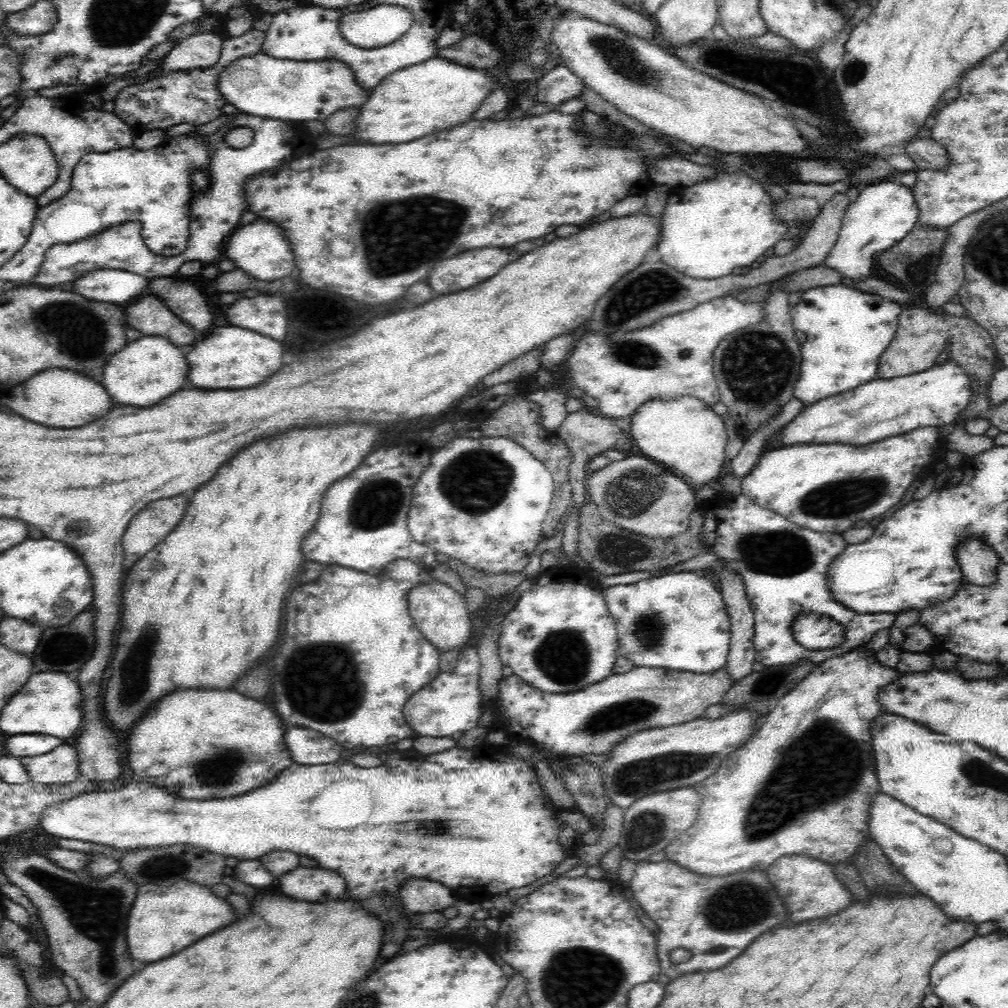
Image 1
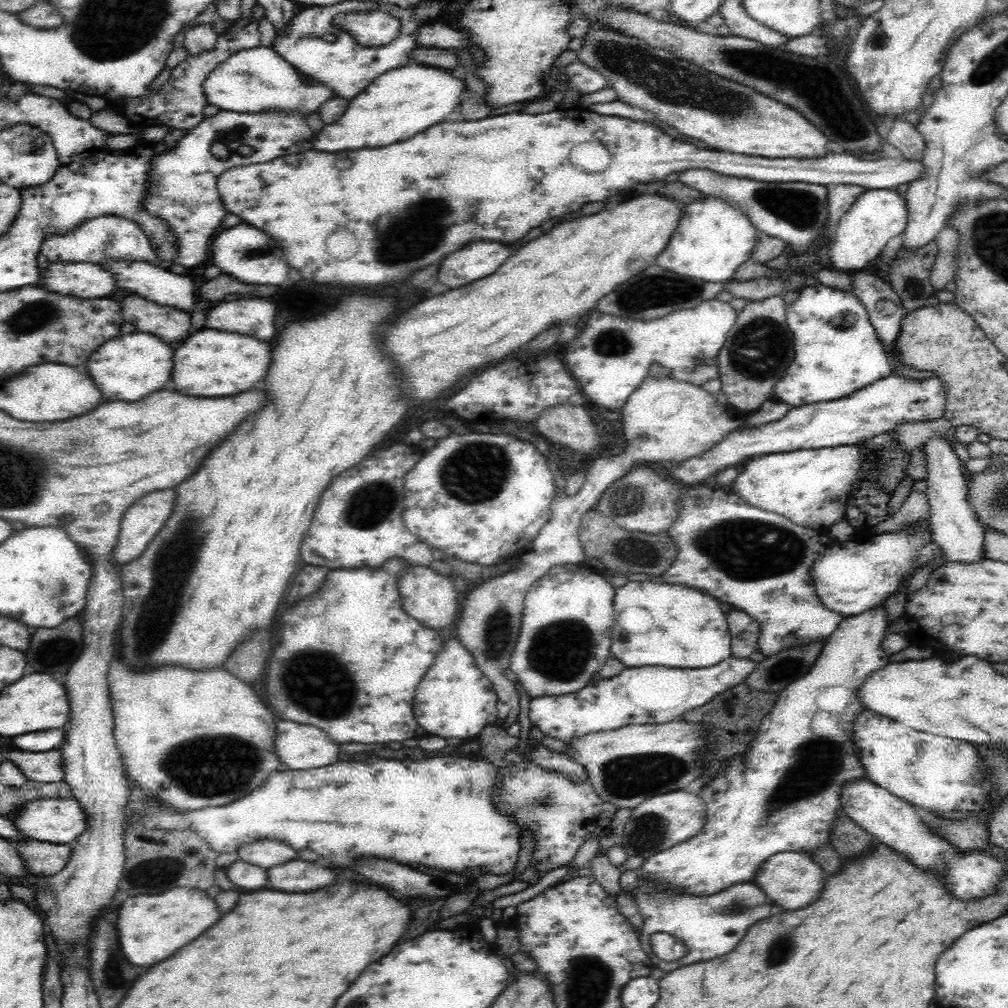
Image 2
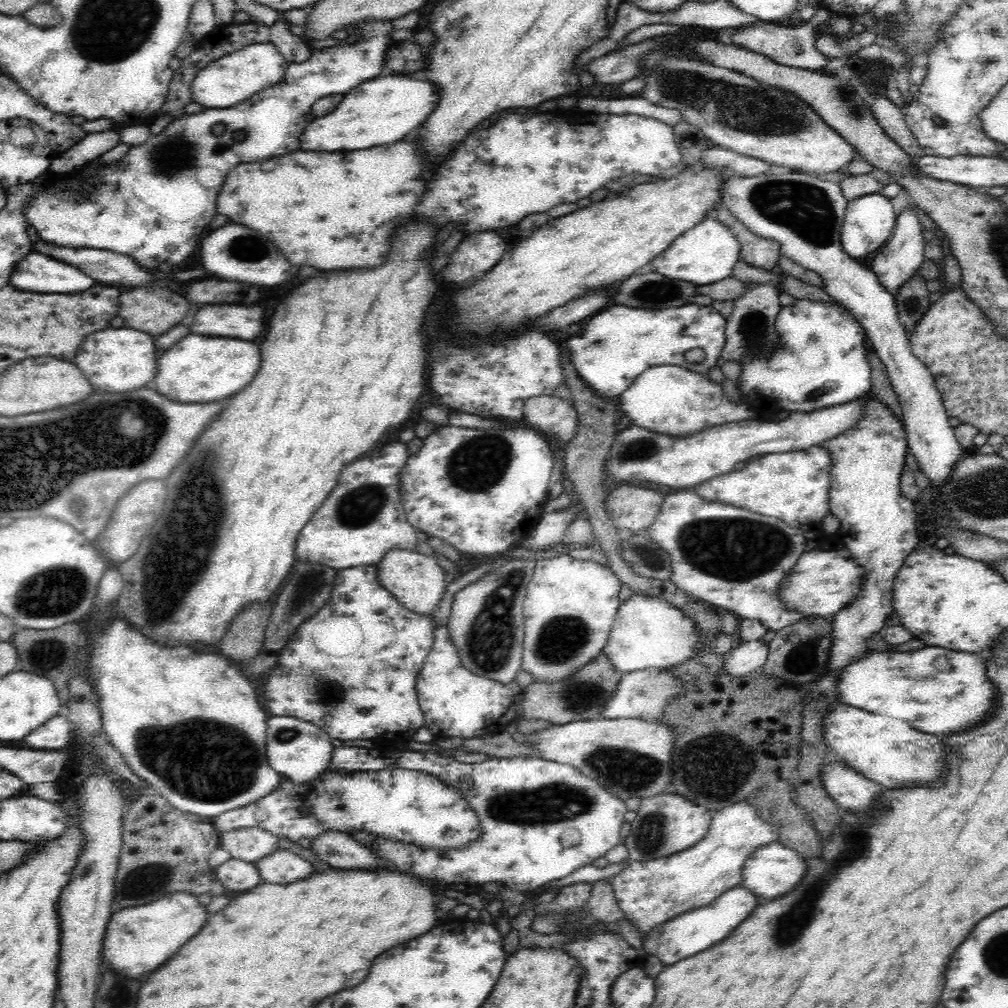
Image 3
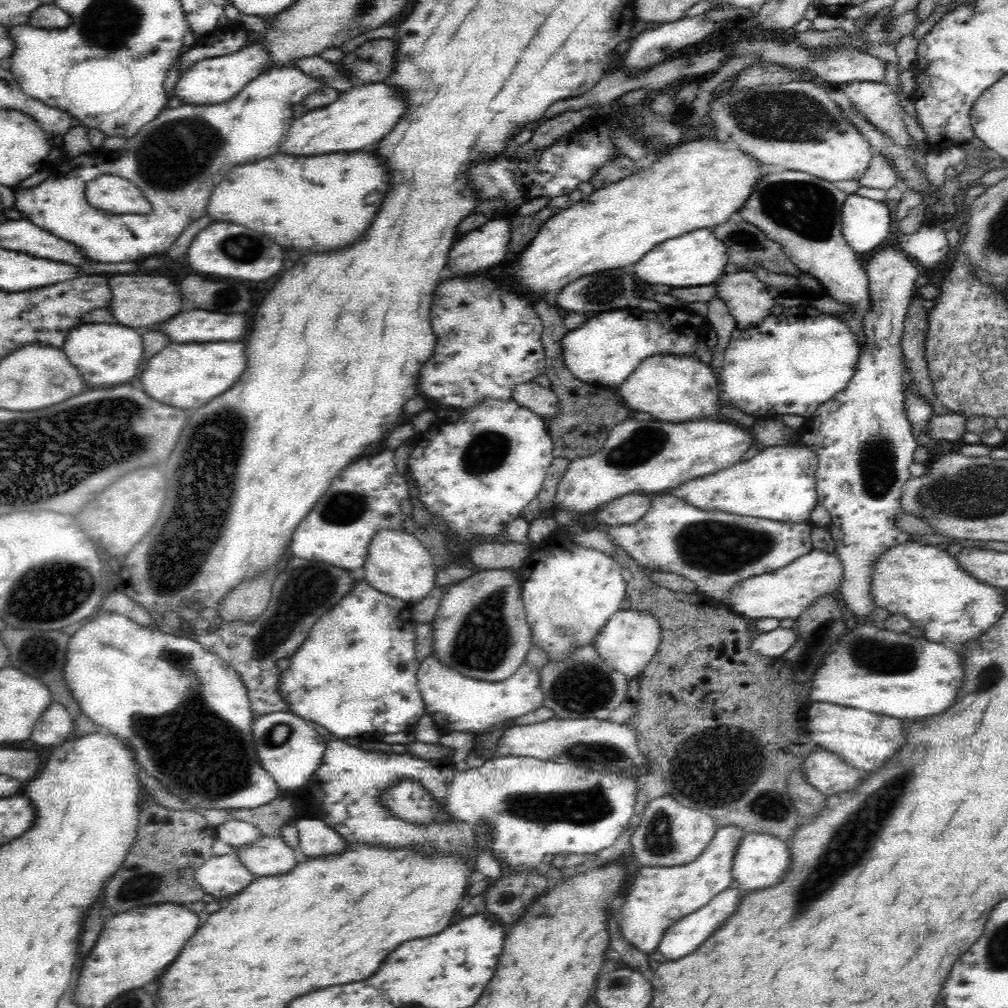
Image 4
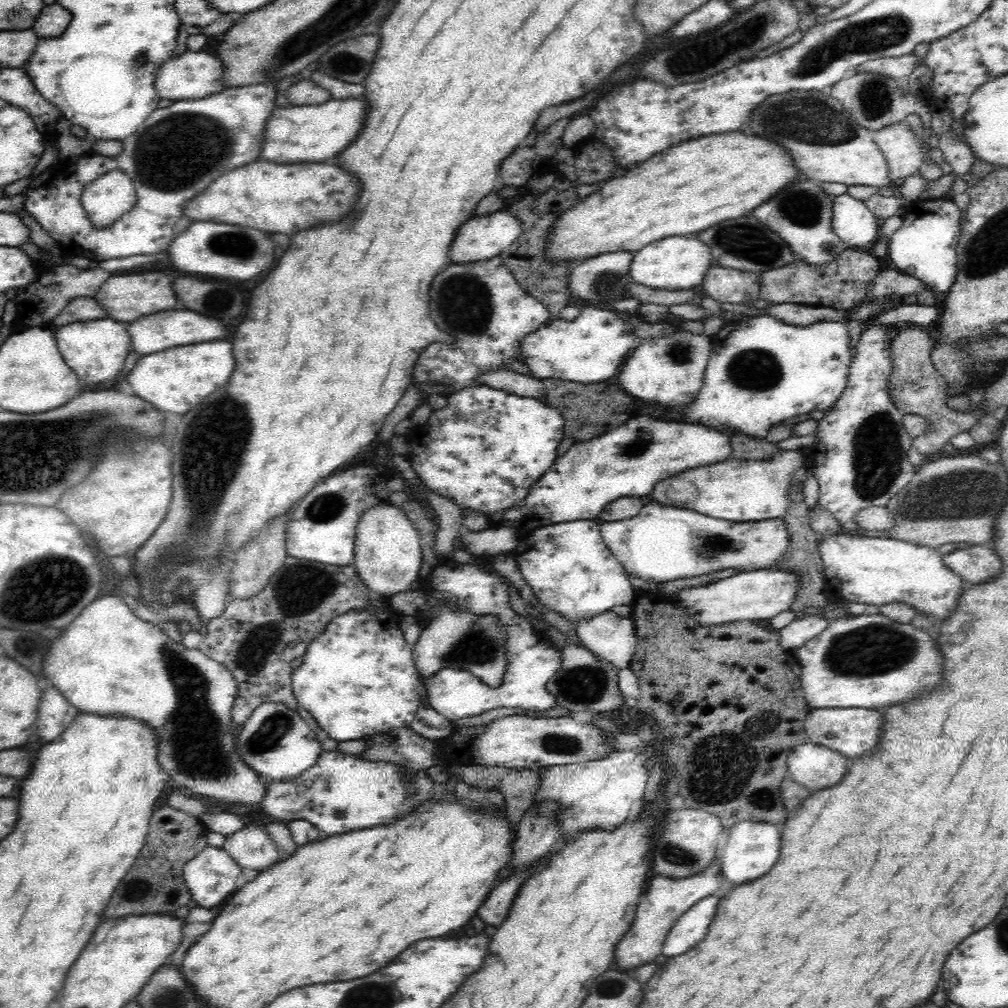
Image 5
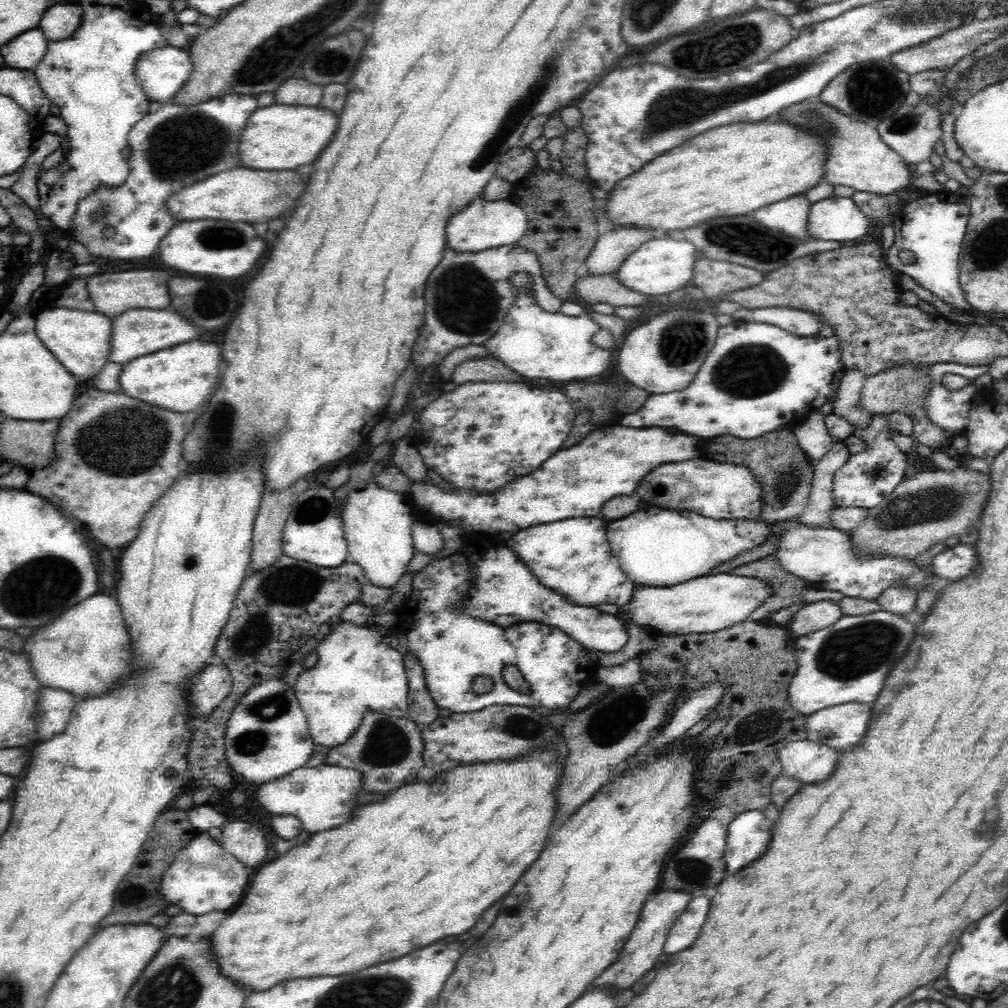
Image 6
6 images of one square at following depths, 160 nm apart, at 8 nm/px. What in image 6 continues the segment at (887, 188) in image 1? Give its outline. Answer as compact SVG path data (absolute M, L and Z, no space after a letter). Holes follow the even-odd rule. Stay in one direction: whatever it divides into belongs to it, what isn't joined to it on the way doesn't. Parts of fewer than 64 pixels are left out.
M834 194L811 206L808 232L817 240L858 242L868 232L868 217L853 197Z

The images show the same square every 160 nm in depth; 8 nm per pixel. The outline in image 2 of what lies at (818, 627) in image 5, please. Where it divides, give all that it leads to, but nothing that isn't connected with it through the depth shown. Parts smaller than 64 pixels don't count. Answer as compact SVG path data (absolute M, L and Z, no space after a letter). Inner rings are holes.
M730 657L716 666L703 669L627 667L612 678L594 680L572 694L531 698L528 716L531 726L542 731L544 736L568 744L584 735L625 726L661 725L680 720L688 710L700 708L725 690L741 686L754 667L752 660Z

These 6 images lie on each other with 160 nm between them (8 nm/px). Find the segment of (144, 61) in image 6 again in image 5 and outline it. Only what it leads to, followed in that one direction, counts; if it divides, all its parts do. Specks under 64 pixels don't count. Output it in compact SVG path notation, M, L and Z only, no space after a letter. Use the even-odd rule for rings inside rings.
M186 51L178 58L168 60L162 68L160 74L156 76L155 89L159 97L166 100L200 100L208 98L226 90L230 86L224 86L224 63L214 54L204 51Z

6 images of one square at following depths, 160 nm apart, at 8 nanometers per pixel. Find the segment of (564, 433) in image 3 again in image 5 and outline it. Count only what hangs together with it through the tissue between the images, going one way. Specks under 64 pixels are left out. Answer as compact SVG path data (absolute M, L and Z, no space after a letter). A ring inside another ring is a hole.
M512 369L490 371L482 375L479 382L496 390L504 390L508 394L516 394L519 397L533 398L538 401L544 401L544 394L546 394L546 388L541 379L518 374Z

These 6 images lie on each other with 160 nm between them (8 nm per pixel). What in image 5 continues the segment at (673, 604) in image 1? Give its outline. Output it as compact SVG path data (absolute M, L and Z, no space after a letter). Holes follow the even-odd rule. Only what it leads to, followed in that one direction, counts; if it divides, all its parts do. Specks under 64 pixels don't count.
M608 611L596 615L587 621L576 621L574 623L581 643L587 646L594 655L610 663L618 670L629 668L637 647L635 624L630 616L621 617L615 611Z

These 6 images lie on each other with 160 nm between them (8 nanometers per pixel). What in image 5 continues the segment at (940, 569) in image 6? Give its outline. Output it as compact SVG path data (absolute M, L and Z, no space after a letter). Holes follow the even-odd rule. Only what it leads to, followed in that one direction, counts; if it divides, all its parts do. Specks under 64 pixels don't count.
M969 545L964 550L955 549L943 556L944 564L954 573L972 584L988 582L1000 574L1002 562L988 546Z

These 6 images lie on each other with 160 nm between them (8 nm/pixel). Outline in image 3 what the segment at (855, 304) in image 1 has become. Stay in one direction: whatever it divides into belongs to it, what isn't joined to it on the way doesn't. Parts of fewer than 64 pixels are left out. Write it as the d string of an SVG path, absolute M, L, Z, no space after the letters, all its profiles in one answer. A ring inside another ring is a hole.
M796 299L793 304L782 306L775 327L781 338L781 347L769 359L750 357L741 364L741 394L750 408L758 410L758 404L762 404L764 410L772 412L808 412L856 400L871 390L872 367L867 357L870 346L867 333L851 310L836 300Z

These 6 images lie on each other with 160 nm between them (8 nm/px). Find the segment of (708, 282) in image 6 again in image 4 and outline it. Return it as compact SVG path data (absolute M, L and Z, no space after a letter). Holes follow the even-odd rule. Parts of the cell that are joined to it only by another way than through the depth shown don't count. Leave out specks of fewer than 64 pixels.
M752 271L724 274L714 285L717 297L727 304L738 331L759 325L772 314L776 294Z

